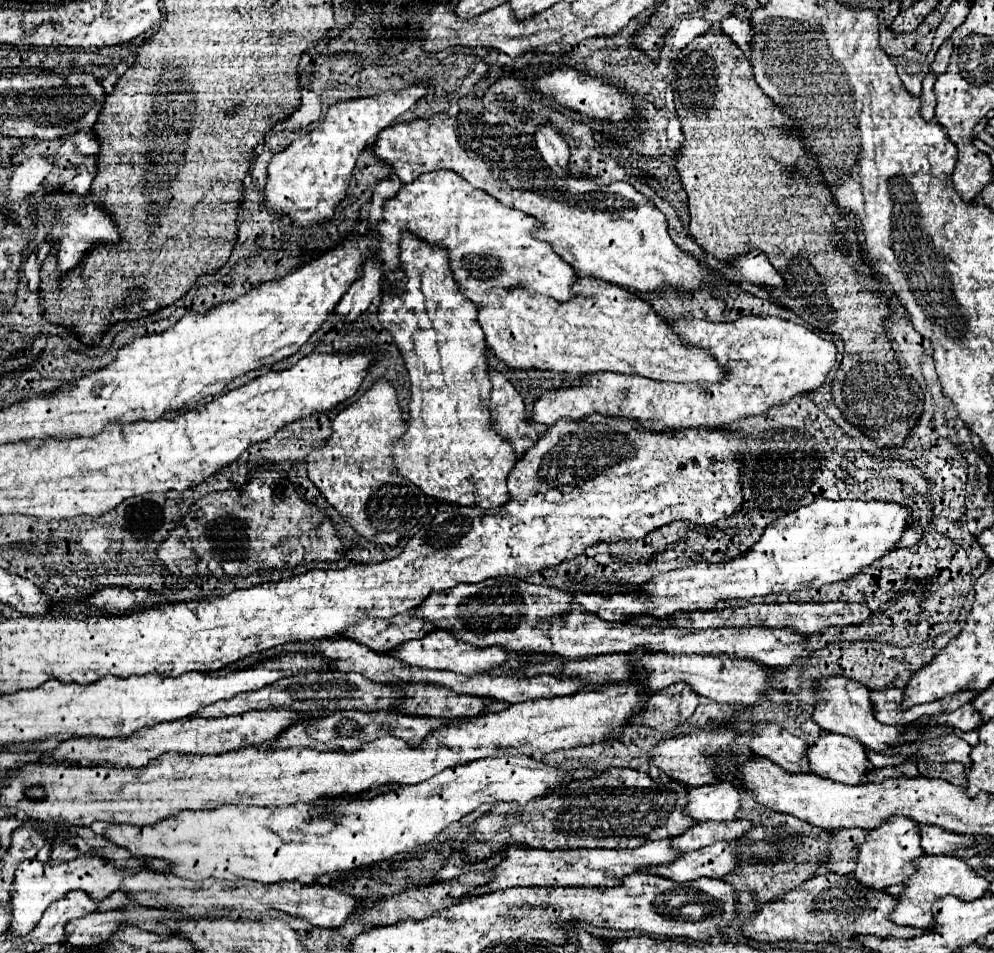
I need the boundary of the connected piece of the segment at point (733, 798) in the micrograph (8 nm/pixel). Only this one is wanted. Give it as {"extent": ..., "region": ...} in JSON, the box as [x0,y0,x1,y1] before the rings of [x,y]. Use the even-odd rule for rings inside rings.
{"extent":[687,782,741,822],"region":[[[731,782],[689,788],[687,808],[697,822],[737,820],[737,812],[741,810],[741,792]]]}

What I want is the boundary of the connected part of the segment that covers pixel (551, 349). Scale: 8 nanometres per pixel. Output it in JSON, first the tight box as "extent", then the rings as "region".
{"extent":[479,278,727,382],"region":[[[579,278],[573,286],[575,298],[557,302],[547,296],[537,296],[525,288],[501,292],[489,304],[479,308],[479,322],[491,350],[509,368],[539,368],[569,374],[597,374],[597,372],[623,372],[639,374],[653,380],[667,382],[721,382],[727,370],[705,350],[681,340],[667,320],[663,320],[649,302],[641,300],[635,292],[605,280]]]}

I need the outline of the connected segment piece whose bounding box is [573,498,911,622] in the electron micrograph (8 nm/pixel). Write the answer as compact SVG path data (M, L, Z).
M815 498L811 504L771 522L761 540L743 558L717 566L697 564L651 578L641 588L645 588L653 600L633 600L633 596L613 596L613 600L601 600L601 596L577 592L573 608L593 612L609 622L623 622L635 614L665 618L673 612L713 610L719 600L753 598L779 592L791 594L805 588L819 588L861 574L863 568L889 554L909 526L911 508L897 502Z

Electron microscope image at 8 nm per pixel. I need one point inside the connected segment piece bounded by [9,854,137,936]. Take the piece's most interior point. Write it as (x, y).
(37, 884)

